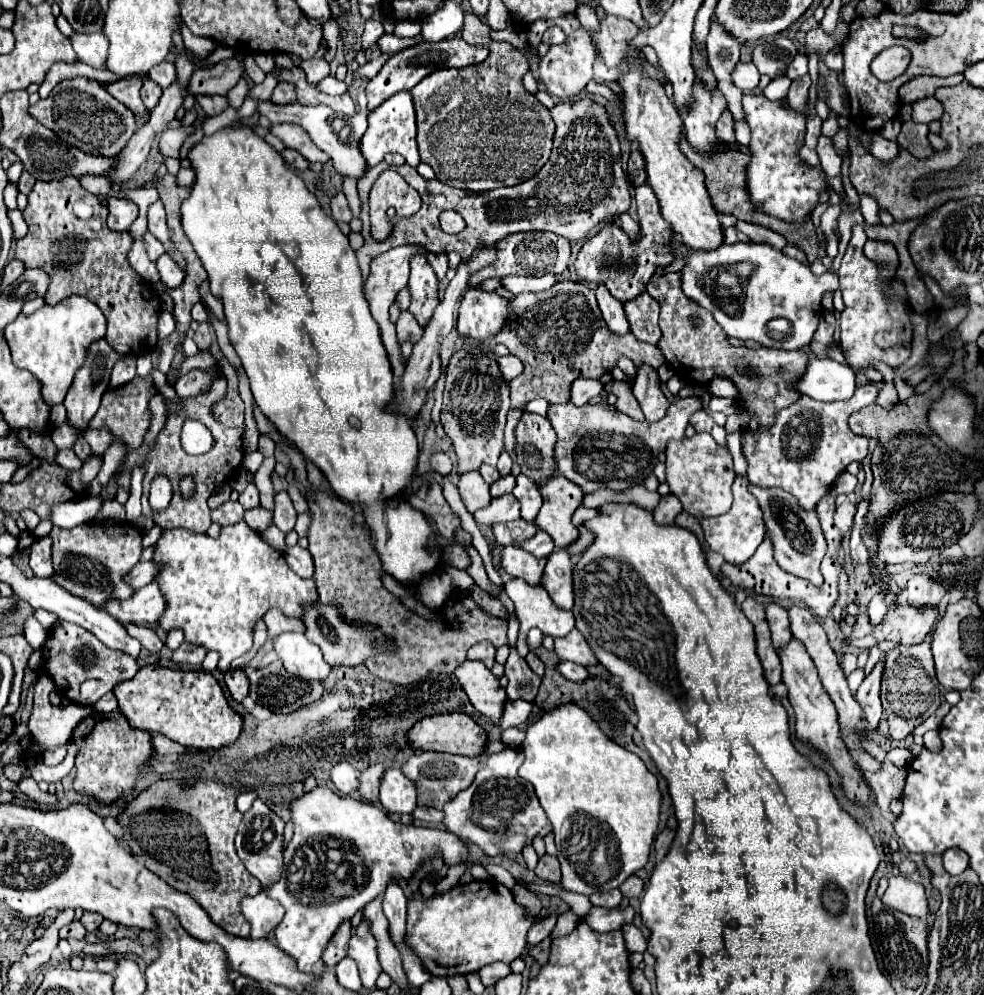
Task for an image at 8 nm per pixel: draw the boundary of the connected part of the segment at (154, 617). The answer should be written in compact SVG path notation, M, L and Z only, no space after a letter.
M153 580L137 590L129 600L109 600L103 604L103 610L107 610L121 624L155 624L165 610L165 602L159 584Z

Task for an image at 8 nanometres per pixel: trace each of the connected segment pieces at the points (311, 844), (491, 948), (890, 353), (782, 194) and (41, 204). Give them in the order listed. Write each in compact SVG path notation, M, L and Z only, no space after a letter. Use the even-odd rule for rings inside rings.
M317 786L311 792L303 792L299 798L293 798L289 804L289 812L293 820L293 838L285 850L283 874L279 882L273 882L273 886L267 886L263 890L269 894L269 898L279 900L285 908L285 918L275 928L275 938L279 942L279 948L297 962L299 972L313 972L339 924L353 918L357 910L365 908L373 898L381 896L387 888L387 882L393 882L397 878L411 878L423 858L441 854L449 866L469 860L467 846L451 832L423 826L403 826L401 822L393 822L381 808L369 802L355 800L351 796L339 796L327 786ZM311 858L323 858L323 868L313 866ZM319 870L321 878L315 880L315 874Z
M473 880L469 884L457 884L443 894L433 894L431 898L423 898L421 892L413 892L407 908L407 932L405 946L409 946L417 958L421 958L423 968L429 970L431 976L457 976L471 974L485 964L491 962L513 962L525 952L527 932L533 926L533 918L525 916L523 906L513 900L511 890L495 880Z
M855 224L851 228L851 240L843 256L841 268L837 272L841 282L843 302L845 302L845 310L841 312L841 320L839 320L839 328L841 328L839 346L845 354L847 364L855 372L869 370L877 362L883 362L891 368L901 366L911 356L911 336L913 336L913 326L905 310L905 304L907 304L905 286L893 280L893 296L883 294L879 266L863 254L865 240L867 238L863 232L863 226Z
M743 96L743 110L747 114L747 124L751 128L751 162L747 166L747 190L751 200L763 212L787 220L803 222L809 212L819 204L819 194L823 190L841 192L841 178L827 178L823 182L821 172L799 158L799 148L805 138L805 116L793 110L785 110L781 102L771 102L765 96Z
M65 176L61 180L51 182L35 182L33 190L27 194L29 204L23 210L25 222L29 224L29 232L25 238L15 244L15 258L25 264L25 268L41 268L49 274L51 284L45 294L45 302L55 306L63 298L71 294L85 296L95 302L107 318L107 334L105 340L109 346L121 356L143 356L157 346L157 320L161 312L161 300L157 292L147 284L127 262L127 252L133 244L129 232L113 232L107 228L107 206L103 202L81 188L79 180L73 176Z

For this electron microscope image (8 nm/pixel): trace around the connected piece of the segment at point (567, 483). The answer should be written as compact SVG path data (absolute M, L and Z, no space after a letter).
M553 476L541 486L543 506L535 518L535 524L551 534L555 548L565 548L579 538L579 530L573 526L571 516L581 506L585 492L579 490L571 480L563 476Z

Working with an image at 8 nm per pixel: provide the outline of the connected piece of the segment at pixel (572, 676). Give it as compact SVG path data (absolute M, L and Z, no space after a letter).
M559 662L559 672L569 680L585 680L589 676L587 668L573 662Z

